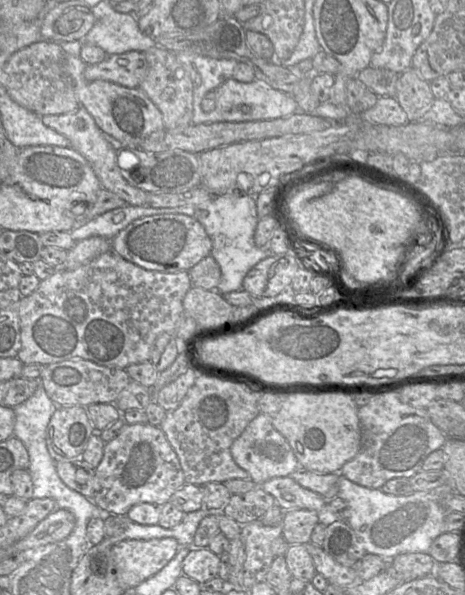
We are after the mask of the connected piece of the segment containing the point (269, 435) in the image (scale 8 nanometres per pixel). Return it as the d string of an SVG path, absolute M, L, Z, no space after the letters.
M259 413L234 440L230 452L235 463L249 474L256 485L272 478L287 477L299 466L290 444L274 428L273 416L269 414Z

